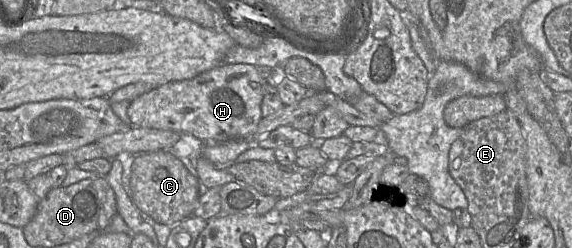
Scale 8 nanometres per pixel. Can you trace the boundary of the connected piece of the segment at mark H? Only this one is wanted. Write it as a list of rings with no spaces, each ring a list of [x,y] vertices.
[[[223,63],[192,79],[171,81],[152,88],[129,102],[127,114],[135,127],[172,130],[181,134],[191,134],[202,140],[205,146],[216,146],[232,140],[254,140],[253,134],[262,119],[261,103],[265,82],[266,75],[256,66],[242,63]]]

